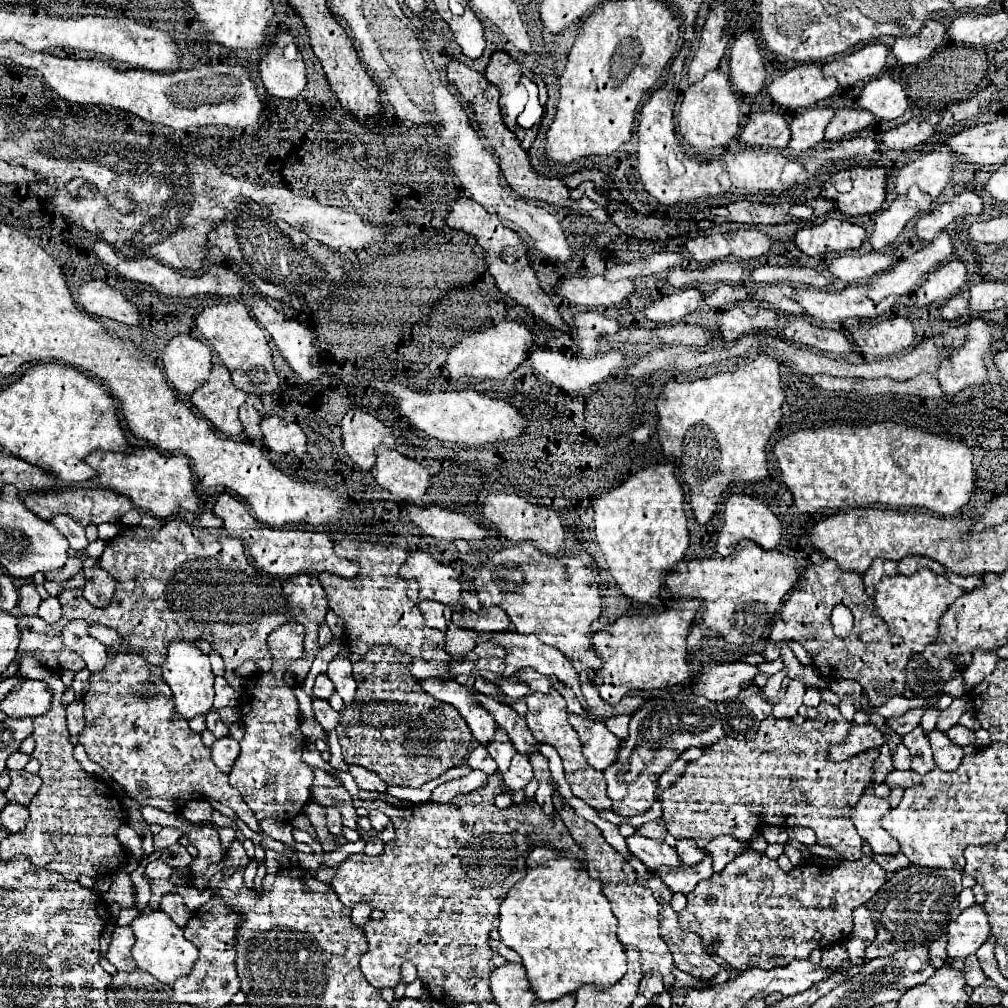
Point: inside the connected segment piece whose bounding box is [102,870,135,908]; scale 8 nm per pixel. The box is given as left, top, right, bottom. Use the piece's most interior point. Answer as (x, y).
(121, 890)

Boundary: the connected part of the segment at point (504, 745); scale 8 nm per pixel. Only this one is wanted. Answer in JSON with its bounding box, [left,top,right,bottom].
[487,728,515,774]

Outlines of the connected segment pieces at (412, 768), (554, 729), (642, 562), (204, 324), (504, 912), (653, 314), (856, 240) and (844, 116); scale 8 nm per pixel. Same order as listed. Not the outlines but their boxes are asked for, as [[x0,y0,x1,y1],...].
[[339,646,473,788],[525,690,611,812],[593,458,689,604],[195,302,279,396],[498,846,627,1000],[645,288,703,324],[795,220,865,256],[825,110,875,140]]

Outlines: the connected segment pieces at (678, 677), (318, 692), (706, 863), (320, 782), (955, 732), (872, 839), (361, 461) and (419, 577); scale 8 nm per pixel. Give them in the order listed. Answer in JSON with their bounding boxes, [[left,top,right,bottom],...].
[[591,600,701,704],[313,674,335,700],[655,854,713,894],[313,768,341,786],[949,724,975,746],[851,794,899,854],[341,410,395,470],[399,552,461,606]]

